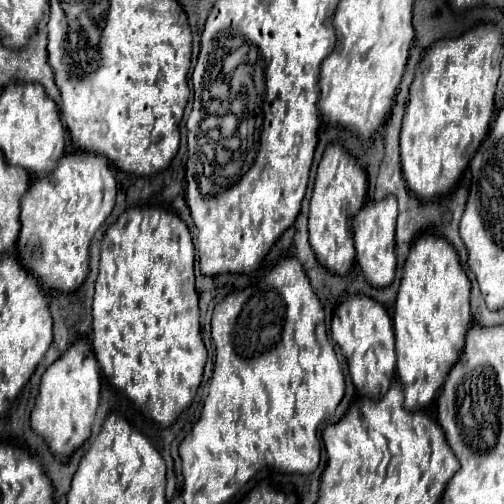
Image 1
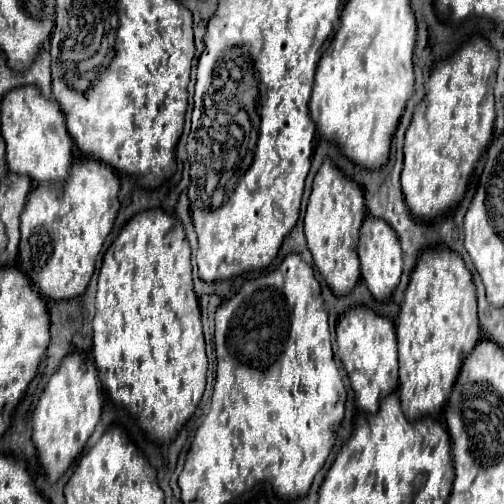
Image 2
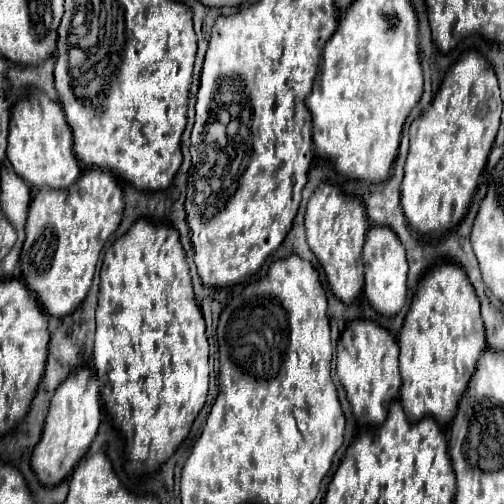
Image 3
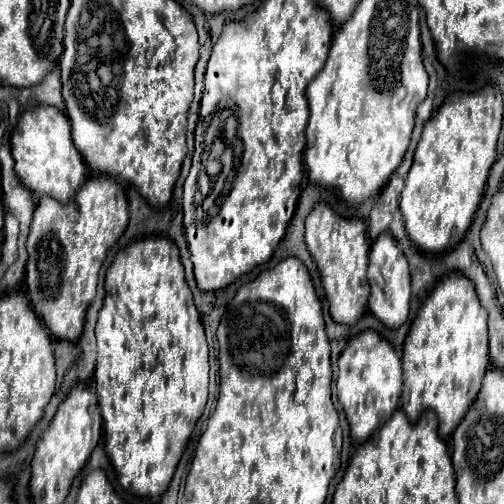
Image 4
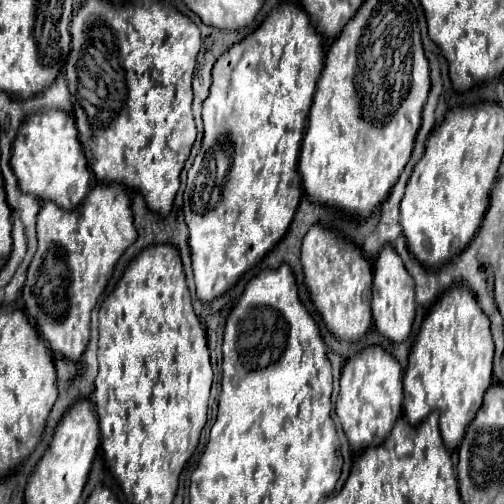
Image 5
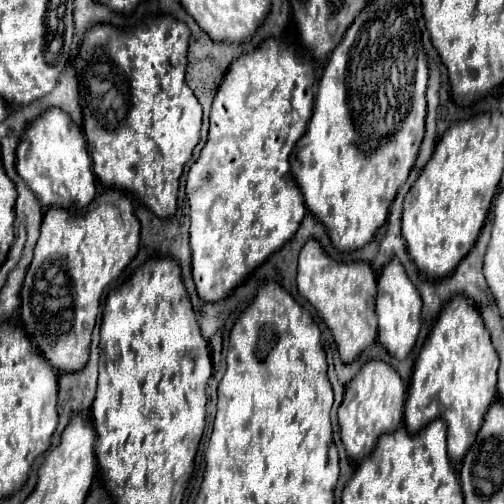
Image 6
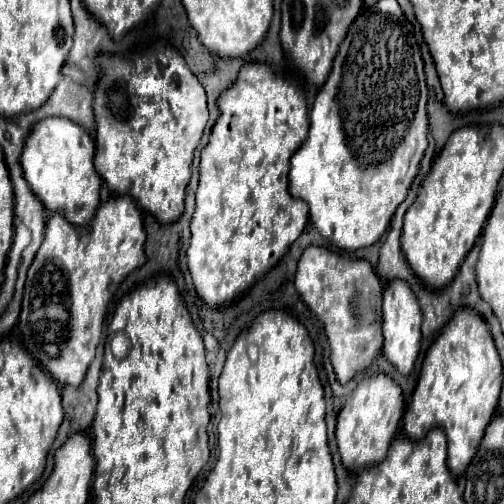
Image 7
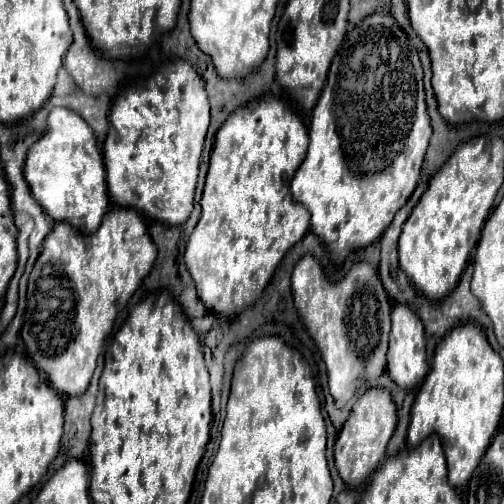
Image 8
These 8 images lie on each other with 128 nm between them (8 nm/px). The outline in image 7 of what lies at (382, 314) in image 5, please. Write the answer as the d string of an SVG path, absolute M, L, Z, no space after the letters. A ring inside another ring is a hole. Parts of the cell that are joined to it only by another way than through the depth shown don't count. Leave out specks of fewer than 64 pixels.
M388 284L384 290L384 348L382 354L386 360L396 366L396 370L402 376L408 376L414 370L414 364L420 354L420 344L422 344L422 334L420 334L420 324L422 324L422 312L416 296L412 296L412 290L408 284Z

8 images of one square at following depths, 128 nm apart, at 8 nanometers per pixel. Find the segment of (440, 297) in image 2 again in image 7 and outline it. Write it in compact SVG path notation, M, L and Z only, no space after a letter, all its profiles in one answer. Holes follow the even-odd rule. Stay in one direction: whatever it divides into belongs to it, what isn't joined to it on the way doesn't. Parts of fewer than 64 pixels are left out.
M460 308L430 346L422 372L404 414L410 440L422 440L432 428L442 426L448 436L448 468L462 474L474 458L486 426L490 424L502 390L502 364L486 322L472 310Z

